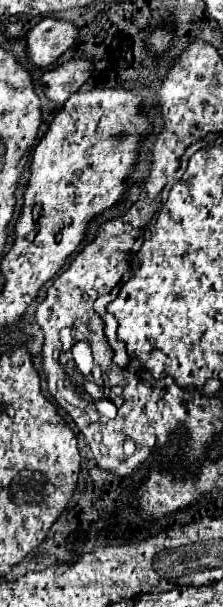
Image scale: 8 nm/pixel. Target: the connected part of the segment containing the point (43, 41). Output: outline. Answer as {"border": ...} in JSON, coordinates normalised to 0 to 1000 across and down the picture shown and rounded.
{"border":[[[197,30],[117,59],[126,96],[143,105],[197,112],[332,76],[350,46],[323,36],[260,30]]]}

